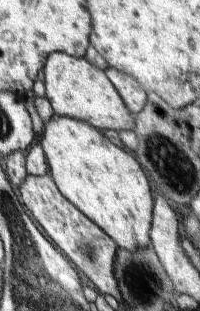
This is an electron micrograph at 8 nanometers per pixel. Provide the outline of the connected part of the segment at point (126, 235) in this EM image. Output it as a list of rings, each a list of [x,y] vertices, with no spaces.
[[[60,115],[44,123],[37,141],[42,145],[50,169],[49,174],[57,183],[58,190],[61,190],[61,193],[74,203],[82,214],[93,219],[106,234],[109,234],[110,238],[117,242],[118,247],[131,251],[143,249],[151,244],[151,238],[148,236],[150,220],[153,220],[150,184],[146,180],[146,170],[130,152],[112,144],[110,139],[92,123]]]

